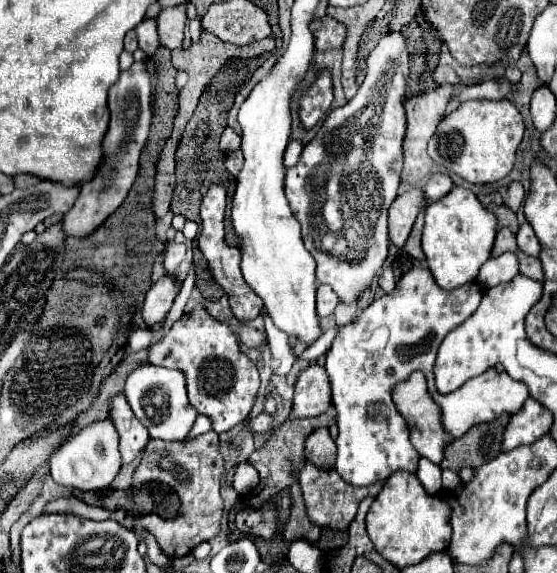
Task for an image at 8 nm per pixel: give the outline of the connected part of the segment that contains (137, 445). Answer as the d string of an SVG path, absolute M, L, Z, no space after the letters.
M118 395L112 399L112 407L110 407L110 417L114 419L114 425L118 427L118 435L120 435L120 451L122 451L122 459L124 463L132 461L136 457L136 453L140 453L146 443L150 441L148 429L136 419L134 411L130 409L128 401L124 395Z

